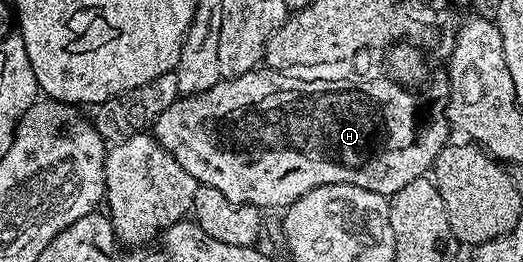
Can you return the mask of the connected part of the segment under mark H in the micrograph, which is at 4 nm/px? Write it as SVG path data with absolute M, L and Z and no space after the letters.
M257 67L246 75L221 79L214 87L201 93L182 95L170 107L166 107L166 111L162 111L162 115L158 115L158 119L153 123L151 136L156 138L163 149L170 151L178 159L178 163L182 163L182 167L190 171L190 175L194 175L197 185L214 187L217 191L222 191L222 195L226 195L230 203L254 205L261 211L283 211L302 195L314 191L314 187L323 185L353 185L389 198L393 193L402 191L406 183L414 183L414 179L425 176L431 170L438 154L449 144L450 126L447 116L441 109L441 98L439 101L438 98L432 97L428 105L424 105L423 99L416 94L418 92L384 75L372 77L369 81L330 81L324 77L316 77L311 81L308 77L311 76L293 75L288 71Z

